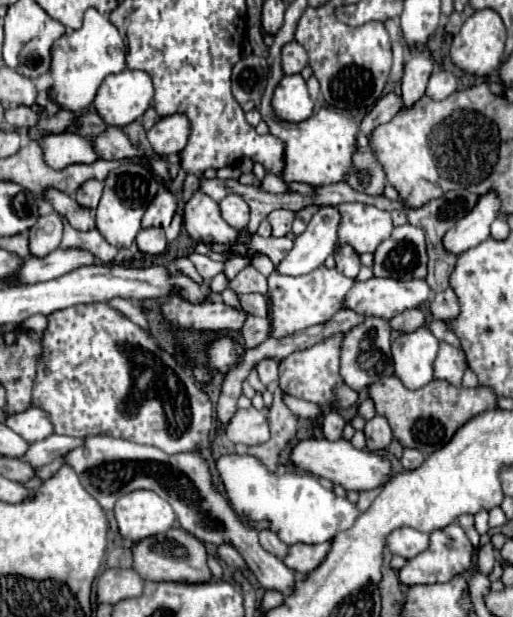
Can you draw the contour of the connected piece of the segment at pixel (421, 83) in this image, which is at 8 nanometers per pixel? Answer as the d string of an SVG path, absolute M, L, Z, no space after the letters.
M428 50L416 52L412 60L406 64L402 88L400 88L404 108L410 108L410 104L416 104L424 96L432 70L434 70L434 58L430 56Z

